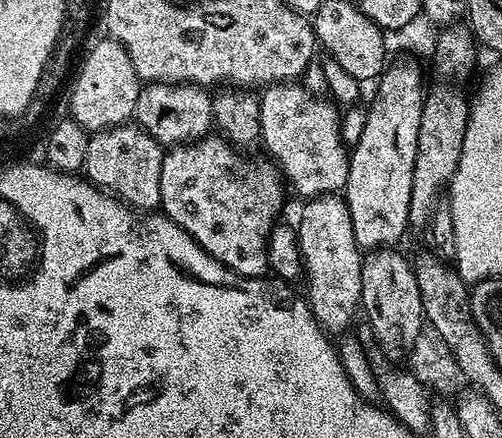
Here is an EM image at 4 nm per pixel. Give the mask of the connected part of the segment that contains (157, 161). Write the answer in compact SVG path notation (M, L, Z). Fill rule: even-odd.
M135 123L119 124L89 135L82 172L97 188L121 199L136 210L160 208L162 162L165 149Z

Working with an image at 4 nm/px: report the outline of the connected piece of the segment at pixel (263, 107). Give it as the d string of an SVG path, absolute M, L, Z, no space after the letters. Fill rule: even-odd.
M296 82L267 85L260 99L260 142L282 173L287 187L303 198L343 193L348 177L349 151L341 138L339 109L335 103L308 93Z

